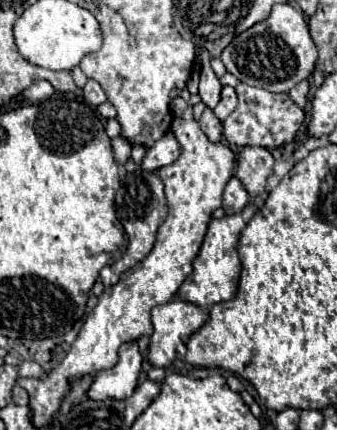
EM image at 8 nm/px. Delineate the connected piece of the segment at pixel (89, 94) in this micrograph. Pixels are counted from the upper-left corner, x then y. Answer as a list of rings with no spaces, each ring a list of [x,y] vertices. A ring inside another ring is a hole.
[[[89,79],[87,85],[83,87],[83,99],[85,99],[85,103],[89,103],[89,105],[93,105],[93,107],[101,105],[103,101],[107,101],[101,85],[99,85],[97,81],[93,81],[93,79]]]

